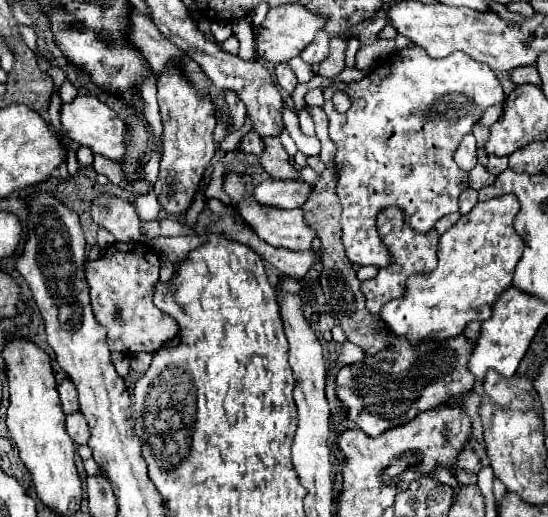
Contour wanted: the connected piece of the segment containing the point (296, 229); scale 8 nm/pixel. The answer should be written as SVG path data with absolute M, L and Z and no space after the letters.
M226 172L224 174L224 184L222 184L224 192L234 200L238 212L242 214L244 222L264 240L268 242L270 246L276 246L276 248L288 248L288 250L308 250L312 240L314 240L314 230L306 224L304 216L302 216L302 210L300 208L294 208L294 210L280 210L280 208L268 208L268 206L260 206L252 196L248 196L246 200L246 186L244 186L244 180L238 178L236 172Z

